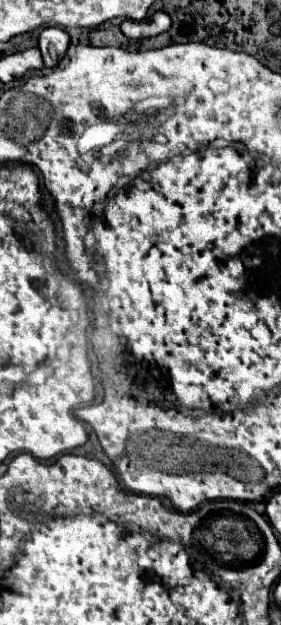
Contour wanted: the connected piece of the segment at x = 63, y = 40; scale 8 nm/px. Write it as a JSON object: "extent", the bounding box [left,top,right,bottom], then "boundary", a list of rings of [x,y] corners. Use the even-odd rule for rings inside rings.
{"extent":[39,28,69,68],"boundary":[[[45,28],[39,36],[39,50],[43,54],[43,60],[45,60],[45,66],[47,68],[53,68],[57,66],[57,62],[65,56],[67,48],[69,48],[69,34],[61,28]],[[53,54],[57,56],[57,60],[53,58]]]}

